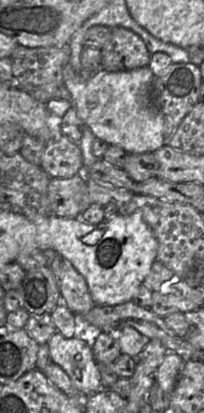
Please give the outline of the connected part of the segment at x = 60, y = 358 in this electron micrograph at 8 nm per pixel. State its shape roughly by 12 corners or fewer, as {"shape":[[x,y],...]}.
{"shape":[[57,332],[51,361],[85,396],[102,390],[92,348]]}

